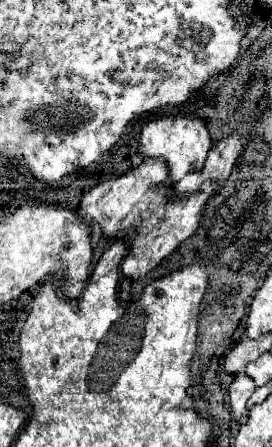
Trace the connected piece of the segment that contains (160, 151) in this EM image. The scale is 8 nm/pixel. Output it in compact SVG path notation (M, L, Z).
M157 118L151 120L143 126L141 132L141 142L139 142L139 152L143 158L163 158L165 164L169 166L169 176L161 186L173 188L185 174L203 170L207 152L211 148L211 138L209 132L199 118Z

